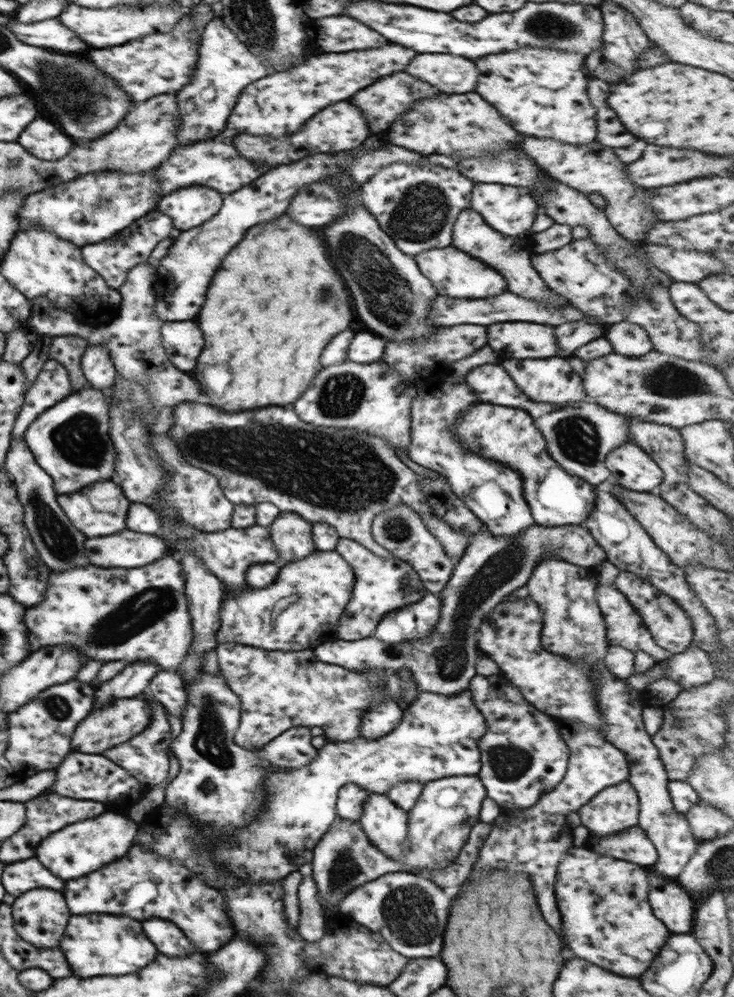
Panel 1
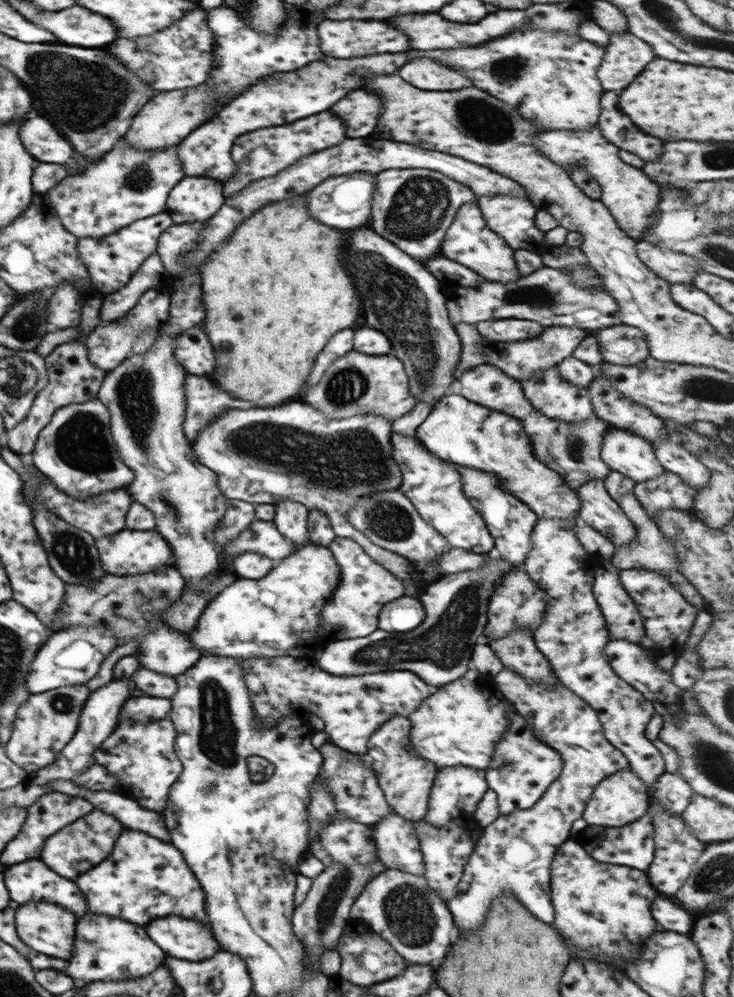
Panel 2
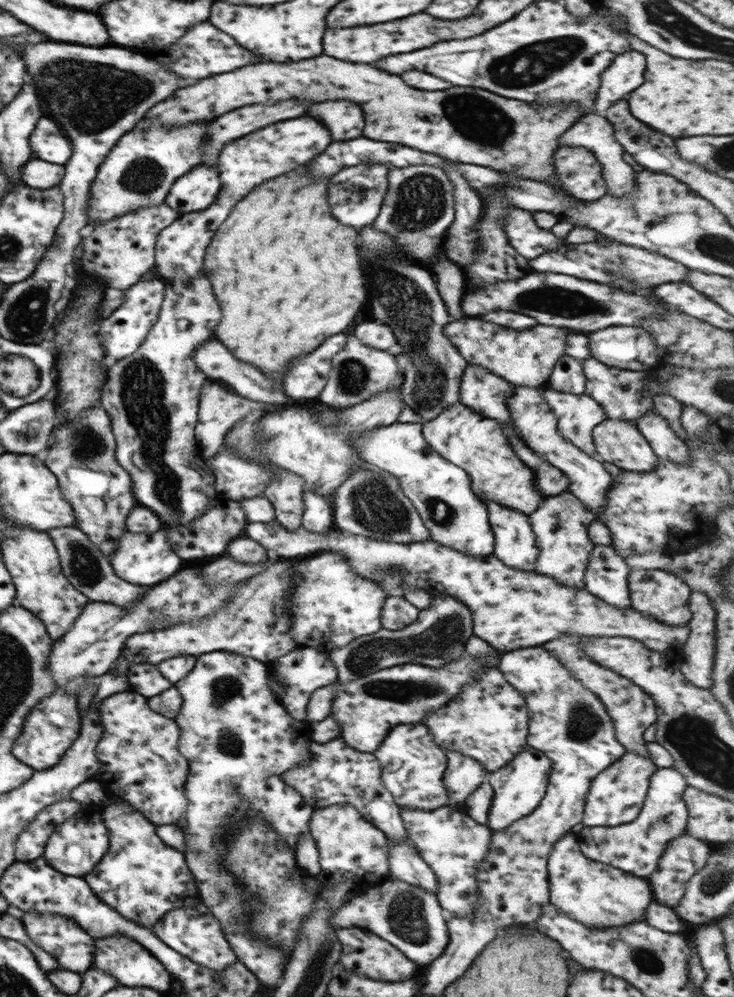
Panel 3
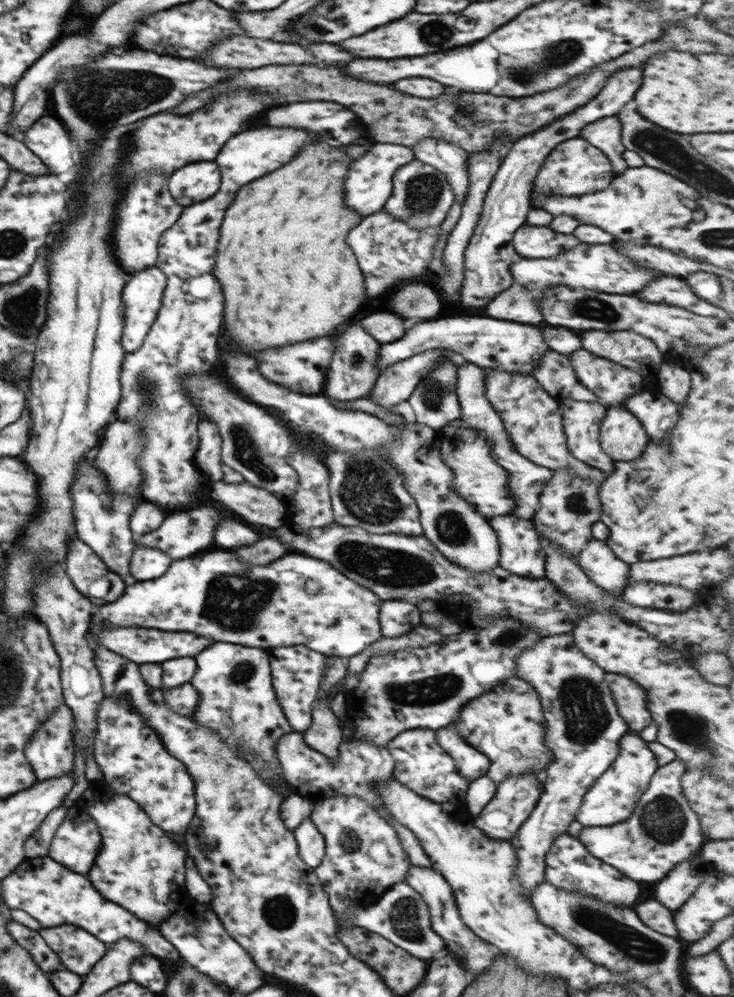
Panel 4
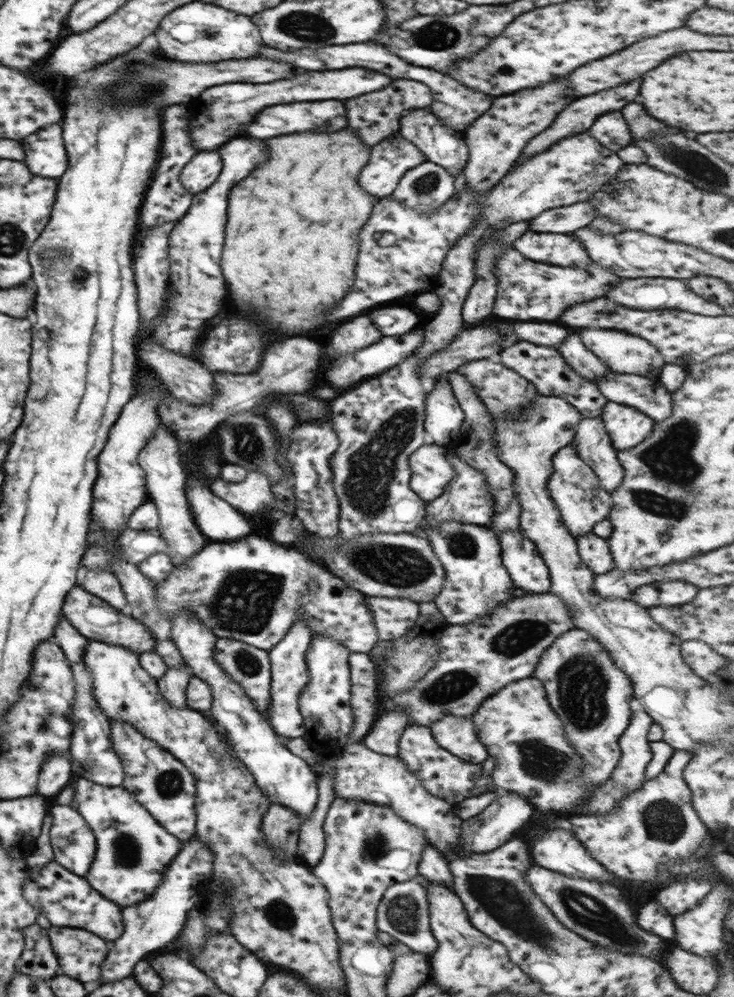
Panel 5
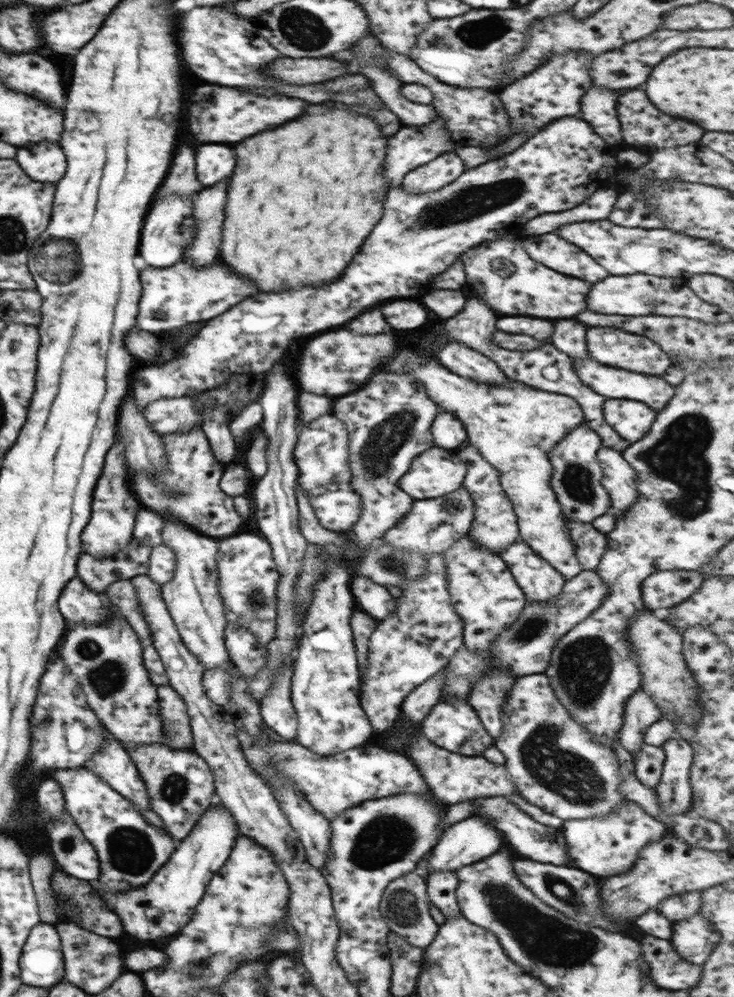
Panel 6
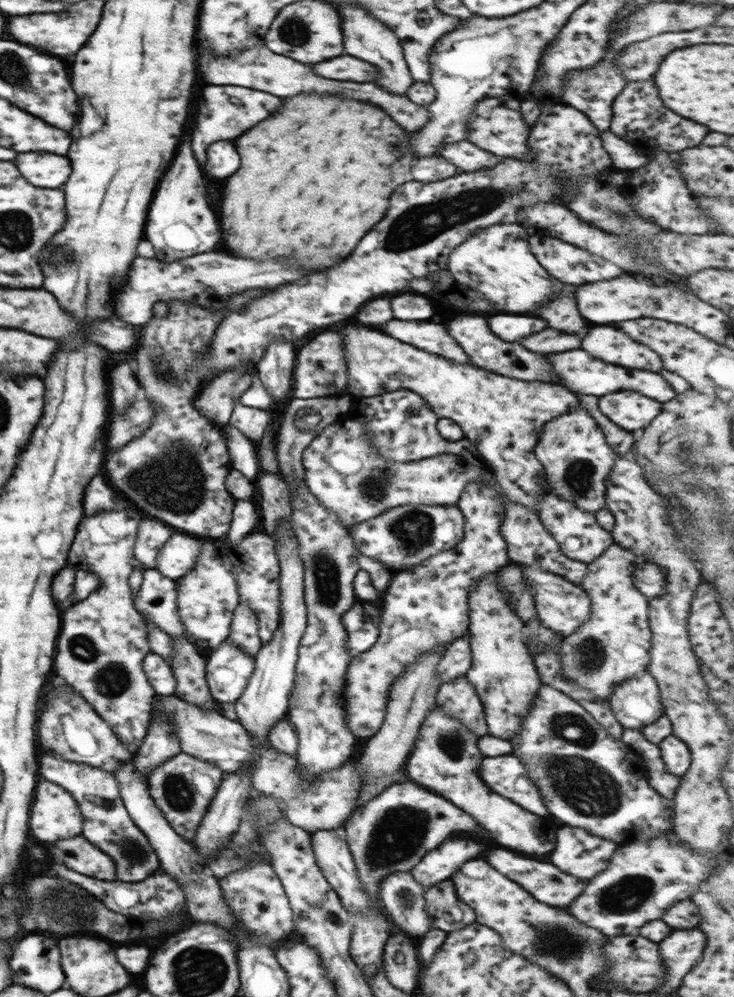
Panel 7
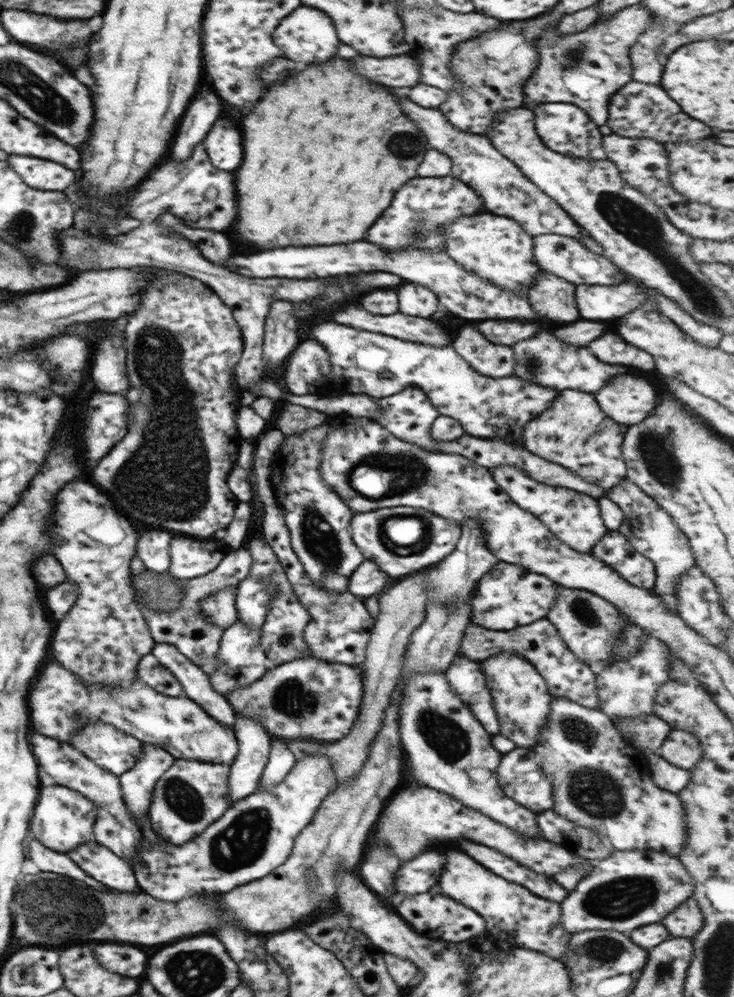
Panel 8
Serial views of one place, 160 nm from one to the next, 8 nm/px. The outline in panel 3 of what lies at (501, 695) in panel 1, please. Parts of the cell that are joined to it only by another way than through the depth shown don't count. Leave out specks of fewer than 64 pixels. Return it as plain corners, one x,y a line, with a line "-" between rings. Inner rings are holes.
529,746
514,755
513,759
508,764
505,764
504,767
488,774
487,780
494,791
486,824
490,830
504,830
509,824
528,816
540,804
547,791
552,763
544,752

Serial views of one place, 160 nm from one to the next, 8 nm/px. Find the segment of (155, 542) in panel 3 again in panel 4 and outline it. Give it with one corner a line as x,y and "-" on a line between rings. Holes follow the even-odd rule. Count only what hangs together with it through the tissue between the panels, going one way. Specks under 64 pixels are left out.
135,546
129,569
136,581
155,580
168,570
172,561
168,554
160,550

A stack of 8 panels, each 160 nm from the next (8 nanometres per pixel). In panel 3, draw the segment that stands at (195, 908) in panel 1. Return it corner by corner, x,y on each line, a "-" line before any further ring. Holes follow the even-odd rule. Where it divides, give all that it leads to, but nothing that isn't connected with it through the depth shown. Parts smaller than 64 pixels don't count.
119,801
111,804
112,806
104,808
102,814
104,824
110,832
110,848
94,870
84,876
84,880
90,884
94,894
122,916
148,927
156,924
169,910
191,908
193,901
199,897
199,892
195,878
185,861
185,854
164,844
156,834
155,825
129,803

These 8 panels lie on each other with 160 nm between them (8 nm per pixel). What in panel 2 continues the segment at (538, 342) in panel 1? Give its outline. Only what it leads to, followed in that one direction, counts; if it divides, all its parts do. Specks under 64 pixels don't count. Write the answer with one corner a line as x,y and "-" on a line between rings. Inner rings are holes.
488,320
476,324
488,340
528,340
542,334
542,324
530,320

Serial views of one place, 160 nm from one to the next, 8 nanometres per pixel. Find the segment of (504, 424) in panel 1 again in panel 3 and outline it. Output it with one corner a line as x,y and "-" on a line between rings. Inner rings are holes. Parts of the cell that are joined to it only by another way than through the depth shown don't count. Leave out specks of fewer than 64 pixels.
456,403
422,425
426,442
440,456
468,473
472,492
480,500
488,499
528,516
543,503
546,496
536,490
534,471
517,457
497,420
487,419
465,404

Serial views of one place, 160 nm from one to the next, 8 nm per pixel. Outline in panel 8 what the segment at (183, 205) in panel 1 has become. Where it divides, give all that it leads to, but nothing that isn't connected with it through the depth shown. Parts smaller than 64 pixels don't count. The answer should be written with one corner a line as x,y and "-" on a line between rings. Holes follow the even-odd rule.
218,119
202,144
216,169
234,173
242,164
242,134
236,128
226,128
226,120

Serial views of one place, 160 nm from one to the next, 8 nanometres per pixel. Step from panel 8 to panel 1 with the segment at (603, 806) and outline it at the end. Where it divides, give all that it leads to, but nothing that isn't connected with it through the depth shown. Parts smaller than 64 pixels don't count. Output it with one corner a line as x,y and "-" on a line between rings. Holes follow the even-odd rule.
469,688
452,696
448,696
447,694
438,694
436,692
420,691
417,694
416,700
403,711
403,717
400,719
400,722
388,734
386,734
386,736
381,736
380,738
374,740
360,736
357,739
344,742
327,742
321,749
318,750
318,756
312,762
306,764
305,767
290,769
288,771
268,771
265,774
265,792
266,795
268,795
266,796
265,807
259,811
257,819
254,819
249,825
246,825
235,836
235,841
230,839
229,841
222,841
221,844
218,842
218,845
221,845
221,847
216,847
213,850
214,862
210,862
206,857
201,857
199,855
199,850
197,849
195,840
201,836
201,832
199,831
199,826
196,823
193,823
193,818
186,811
177,811
175,808
168,806
166,803
162,803
161,806
154,809
148,816
143,818
140,824
138,824
138,834
135,836
136,840
134,843
137,842
137,844
141,844
143,848
148,848
152,852
155,852
158,856
163,856
168,860
177,860
180,864
184,864
188,870
191,870
194,874
199,874
201,881
205,882
206,886
210,886
212,889
216,889
219,892
221,890
221,884
225,882
229,872
231,872
231,874
235,874
235,876
239,876
242,880
249,880
249,882
255,882
256,884
271,882
272,880
281,880
285,876
288,876
291,872
298,871
302,865
310,863
313,859
313,850
316,843
324,836
324,833
331,827
331,824
338,820
337,797
339,788
342,788
342,785
348,783
357,784
370,792
385,795
386,792
398,783
410,782
411,780
417,780
422,784
426,784
432,780
438,780
446,776
477,775
481,769
481,752
477,747
477,742
482,738
486,729
487,726
484,717
478,710
478,707
474,704
473,692
470,692

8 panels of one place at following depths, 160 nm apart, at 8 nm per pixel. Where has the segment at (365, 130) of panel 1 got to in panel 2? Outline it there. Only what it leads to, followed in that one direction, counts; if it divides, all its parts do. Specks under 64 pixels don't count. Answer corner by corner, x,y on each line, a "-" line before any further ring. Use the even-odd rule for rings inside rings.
326,110
318,116
310,116
306,120
296,120
296,122
286,124
286,126
262,128
258,132
248,132
246,136
242,136
242,142
240,142
240,136
238,136
238,140
233,142
230,152
230,158
234,159
236,170
234,177
230,177
230,181
223,183
223,195
226,199
229,199
260,178
276,176
276,172
284,170
292,164
290,160
302,158
302,156
312,154
316,150
336,146
342,140
346,140
346,126
330,110
-
240,146
242,146
242,150
240,150
-
240,152
242,152
242,158
240,158

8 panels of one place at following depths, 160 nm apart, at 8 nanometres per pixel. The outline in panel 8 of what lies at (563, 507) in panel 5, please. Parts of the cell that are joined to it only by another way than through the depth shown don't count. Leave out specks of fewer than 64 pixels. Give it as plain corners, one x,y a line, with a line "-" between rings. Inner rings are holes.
572,388
560,390
554,402
540,416
526,423
523,432
523,446
532,454
541,456
564,468
569,468
578,476
585,478
586,482
597,484
607,491
626,477
627,464
621,452
624,428
611,418
608,418
594,398
594,393
590,392
582,392

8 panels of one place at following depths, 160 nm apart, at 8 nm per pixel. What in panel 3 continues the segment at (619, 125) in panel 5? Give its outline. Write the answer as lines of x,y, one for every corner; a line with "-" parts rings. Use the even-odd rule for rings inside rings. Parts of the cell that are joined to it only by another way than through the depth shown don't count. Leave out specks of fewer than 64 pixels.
582,114
578,121
560,135
559,146
582,146
593,152
602,165
602,177
604,177
607,186
607,194
610,196
627,196
630,192
635,191
636,172
634,168
631,168
630,164
622,160
624,150
614,140
612,132
614,132
612,124
606,118
602,118
601,114

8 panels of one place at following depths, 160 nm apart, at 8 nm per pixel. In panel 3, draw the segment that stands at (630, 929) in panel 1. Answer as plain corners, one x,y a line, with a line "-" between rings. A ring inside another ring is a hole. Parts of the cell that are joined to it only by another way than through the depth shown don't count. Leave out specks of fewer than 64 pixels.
564,835
558,842
553,844
552,852
548,857
547,869
550,889
549,902
572,920
581,922
585,926
602,929
622,927
630,925
632,922
644,920
646,908
650,906
650,886
648,886
648,879
630,876
630,874
619,868
614,868
595,860
588,860
582,854
580,848
578,848
576,835

